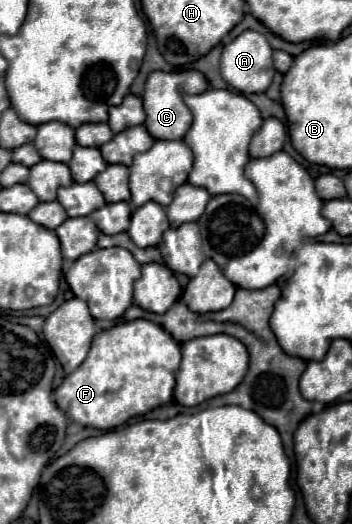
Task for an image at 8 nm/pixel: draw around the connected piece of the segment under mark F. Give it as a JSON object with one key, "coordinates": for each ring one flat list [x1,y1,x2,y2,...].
{"coordinates":[[146,319,118,323,112,329,100,331,94,337,88,359,74,373,64,377,62,385,54,391,54,399,56,399,56,405,74,423,108,431,118,425,124,425,132,417,144,415,156,407,166,405,171,401,178,403,174,399,174,389,176,389,176,373,178,373,180,365,182,365,182,344,174,341,160,325,146,321]]}

